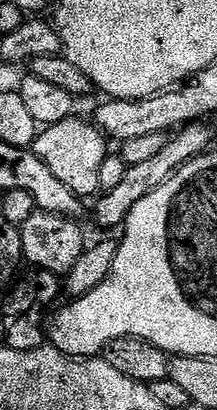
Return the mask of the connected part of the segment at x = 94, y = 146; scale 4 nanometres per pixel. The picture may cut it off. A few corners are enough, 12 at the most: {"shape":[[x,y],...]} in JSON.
{"shape":[[91,119],[49,124],[32,151],[81,198],[110,144]]}

